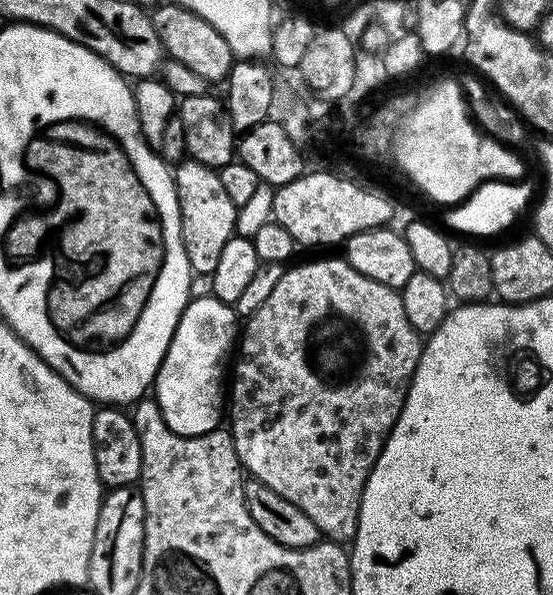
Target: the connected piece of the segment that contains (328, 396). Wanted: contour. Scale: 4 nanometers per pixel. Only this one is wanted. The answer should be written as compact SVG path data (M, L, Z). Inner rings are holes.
M345 258L318 259L315 263L306 263L303 267L292 268L291 271L283 270L279 283L272 289L271 295L257 307L257 311L245 325L247 327L243 337L241 334L238 347L240 355L234 371L232 399L230 401L229 398L228 401L228 419L230 415L228 429L233 437L238 460L253 478L268 485L274 493L279 493L280 497L292 501L298 508L303 509L304 513L316 522L323 536L334 541L353 540L358 531L359 505L362 503L363 489L371 475L371 469L379 459L386 438L406 403L410 382L419 365L424 346L421 334L408 321L401 294L395 288L364 277L346 262Z

